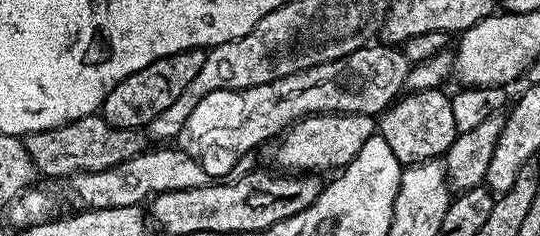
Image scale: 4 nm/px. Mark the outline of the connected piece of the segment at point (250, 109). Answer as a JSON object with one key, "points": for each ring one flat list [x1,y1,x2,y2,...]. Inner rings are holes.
{"points":[[370,44,343,56,339,60,331,60,327,64,312,66,306,70,295,72,291,76,283,76,279,80,271,80,271,84,259,84,246,90,220,90,211,92,211,96,203,96,199,100,197,110,183,120,183,128,177,133,175,142,187,156,198,162,200,170,205,171,209,180,225,180,232,175,235,164,239,160,250,157,256,146,264,144,268,138,274,138,291,124,301,118,313,114,367,114,380,116,387,107,397,101,404,88,411,63,407,60,404,49,393,44]]}

